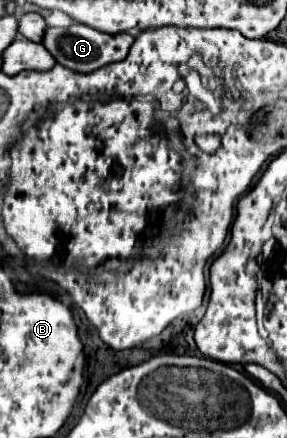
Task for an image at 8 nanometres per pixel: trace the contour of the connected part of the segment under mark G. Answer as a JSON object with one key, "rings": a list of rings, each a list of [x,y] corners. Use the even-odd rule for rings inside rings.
{"rings":[[[75,24],[69,30],[65,30],[65,28],[49,28],[45,38],[43,38],[43,46],[53,54],[53,58],[61,66],[65,66],[65,68],[69,68],[73,72],[81,72],[81,74],[87,74],[87,72],[103,68],[103,66],[107,66],[111,62],[123,60],[133,42],[135,42],[135,38],[129,32],[107,34],[107,32],[95,30],[95,28],[85,26],[85,24]]]}

